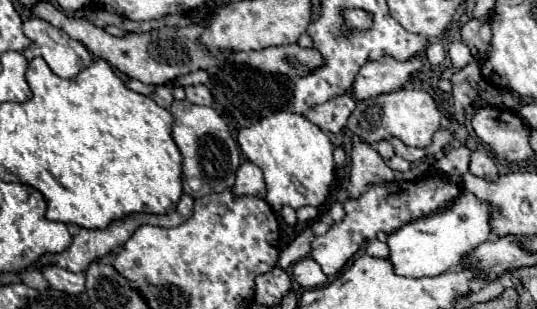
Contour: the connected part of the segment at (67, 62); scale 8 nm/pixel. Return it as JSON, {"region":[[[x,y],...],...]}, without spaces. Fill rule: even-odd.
{"region":[[[40,17],[26,19],[22,31],[32,43],[24,49],[26,59],[30,62],[34,57],[42,57],[58,77],[72,79],[92,63],[90,51],[82,43]]]}

